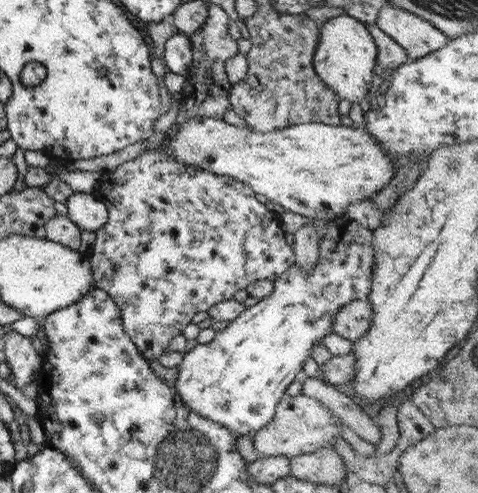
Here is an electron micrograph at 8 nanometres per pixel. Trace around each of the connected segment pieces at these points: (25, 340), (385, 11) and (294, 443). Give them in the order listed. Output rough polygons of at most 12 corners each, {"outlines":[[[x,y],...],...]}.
{"outlines":[[[4,334],[6,363],[22,390],[43,364],[31,338]],[[389,1],[375,24],[416,59],[450,39]],[[285,395],[252,435],[262,457],[334,448],[345,423],[310,396]]]}

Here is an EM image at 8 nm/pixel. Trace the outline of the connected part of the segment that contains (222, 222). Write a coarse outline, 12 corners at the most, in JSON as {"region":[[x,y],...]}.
{"region":[[160,141],[106,173],[95,286],[158,361],[295,264],[279,215]]}

